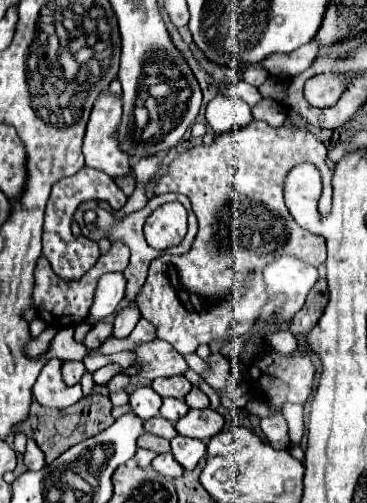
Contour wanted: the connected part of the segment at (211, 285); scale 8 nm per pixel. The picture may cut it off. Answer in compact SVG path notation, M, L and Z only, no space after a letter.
M253 120L253 122L249 122L247 126L243 126L243 128L239 128L239 130L233 130L233 132L225 132L225 134L215 136L215 140L213 140L211 146L205 146L205 144L193 146L191 150L183 152L181 156L177 156L177 158L169 164L169 170L157 180L157 184L155 184L155 188L153 188L153 194L165 194L165 192L181 192L181 194L185 194L185 196L191 200L193 212L195 212L195 216L197 216L197 220L199 220L199 232L197 232L195 242L193 242L193 246L191 246L191 250L189 250L187 254L183 254L183 256L163 254L163 256L155 258L155 260L151 262L151 266L149 266L149 276L147 276L145 284L143 284L143 288L139 290L137 306L139 306L139 310L141 310L141 316L143 316L145 320L149 320L149 322L155 326L157 338L159 338L159 340L169 342L177 352L187 354L187 352L195 352L199 344L209 344L209 342L213 342L213 340L231 340L231 338L235 338L235 336L247 336L247 332L251 332L253 326L257 324L259 314L261 314L261 308L263 308L265 302L267 302L267 290L265 290L265 284L263 284L263 268L265 268L269 262L273 262L275 258L285 256L285 254L287 254L287 256L295 256L295 258L299 258L299 260L303 260L303 262L307 262L307 264L311 264L311 266L319 266L319 264L325 262L325 258L327 258L327 252L325 252L325 238L323 238L323 236L317 236L317 234L311 234L309 230L303 230L301 226L297 226L297 222L291 218L291 214L289 214L289 210L285 208L285 202L283 202L283 180L285 180L285 176L289 174L289 170L291 170L293 166L303 164L303 162L311 162L313 166L319 168L321 178L323 178L325 182L329 182L329 196L331 196L331 170L327 168L325 158L327 158L327 148L325 148L325 144L323 144L319 138L315 138L315 134L313 134L311 130L307 130L307 128L297 128L297 126L293 126L293 124L283 124L283 126L279 126L279 128L273 128L273 126L265 124L265 122Z

